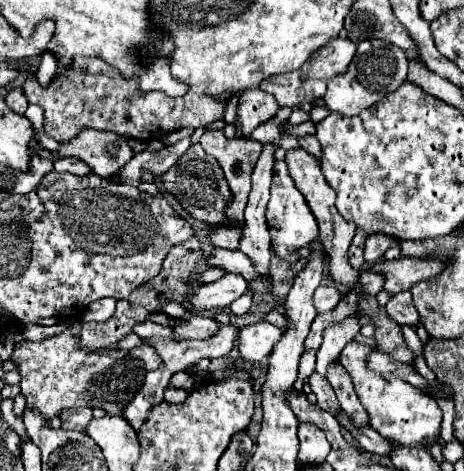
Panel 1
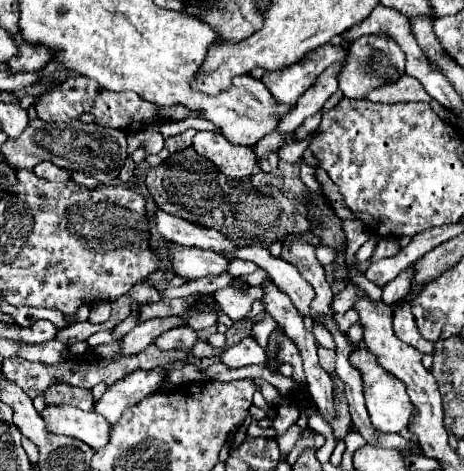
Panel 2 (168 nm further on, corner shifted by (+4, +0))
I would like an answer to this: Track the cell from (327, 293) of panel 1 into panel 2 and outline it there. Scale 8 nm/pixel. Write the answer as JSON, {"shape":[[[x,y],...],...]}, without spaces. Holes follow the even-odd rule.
{"shape":[[[348,286],[348,288],[344,288],[340,294],[336,294],[334,298],[332,298],[332,310],[334,312],[346,312],[346,310],[350,310],[352,306],[354,306],[354,302],[356,302],[356,298],[360,298],[364,294],[364,290],[362,288],[354,288],[354,286]]]}

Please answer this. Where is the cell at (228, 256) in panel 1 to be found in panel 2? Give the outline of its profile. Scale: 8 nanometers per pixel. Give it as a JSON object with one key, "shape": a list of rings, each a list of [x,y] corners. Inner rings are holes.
{"shape":[[[172,244],[170,246],[170,258],[172,258],[172,268],[176,274],[196,280],[204,276],[218,276],[228,272],[228,260],[222,254],[216,254],[212,250],[196,250],[196,248],[186,248]]]}

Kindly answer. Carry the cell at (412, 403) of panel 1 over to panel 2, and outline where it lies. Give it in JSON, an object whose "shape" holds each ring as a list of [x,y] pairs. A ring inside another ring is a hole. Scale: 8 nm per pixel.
{"shape":[[[358,346],[350,354],[350,362],[362,374],[366,408],[368,408],[368,414],[370,414],[370,420],[372,420],[374,428],[378,432],[384,432],[384,434],[398,434],[404,428],[408,428],[410,426],[410,420],[412,420],[412,416],[416,412],[416,406],[412,406],[410,398],[408,398],[408,394],[404,390],[404,382],[400,382],[396,376],[384,372],[384,368],[380,368],[376,364],[376,358],[372,358],[372,354],[368,354],[368,350],[364,346]]]}

